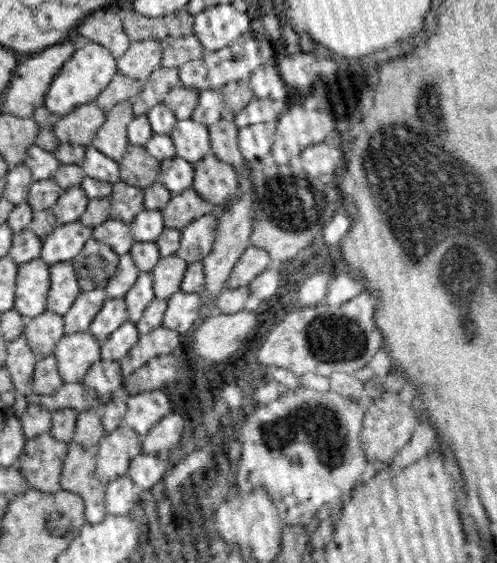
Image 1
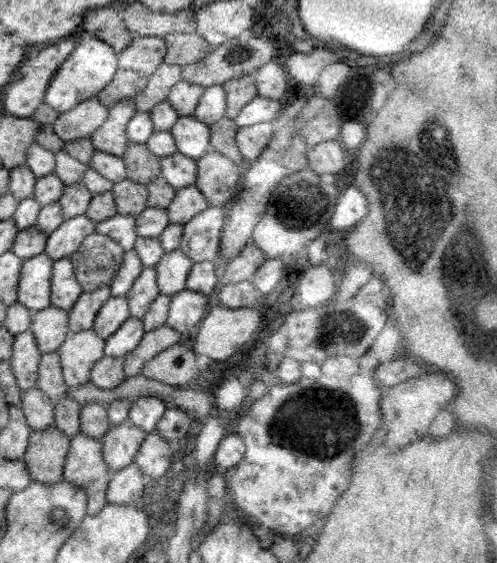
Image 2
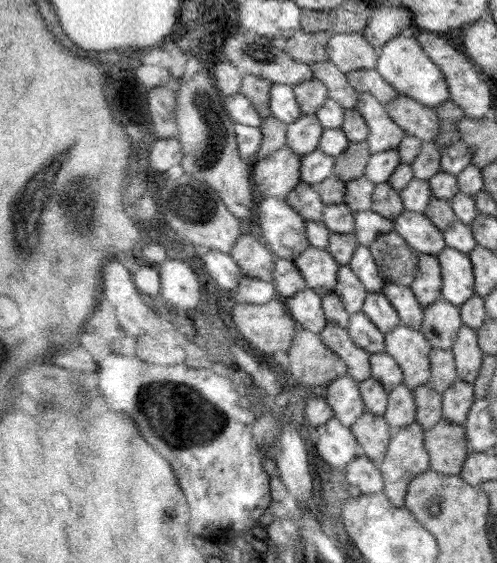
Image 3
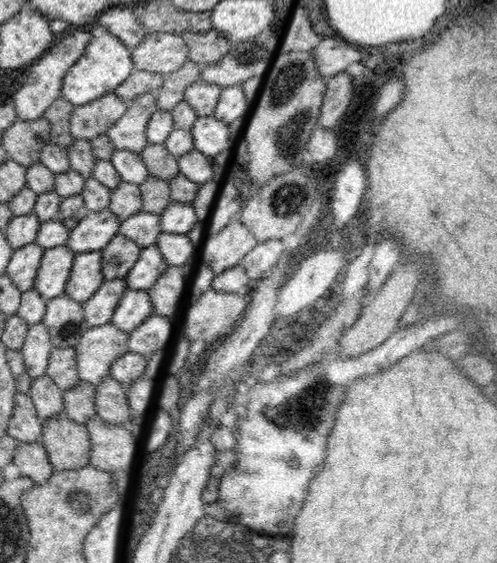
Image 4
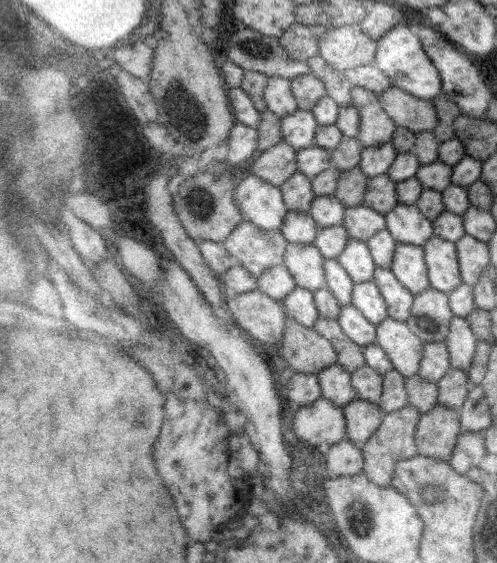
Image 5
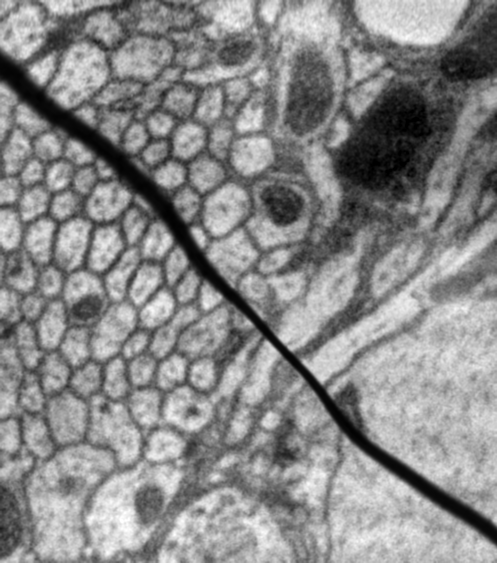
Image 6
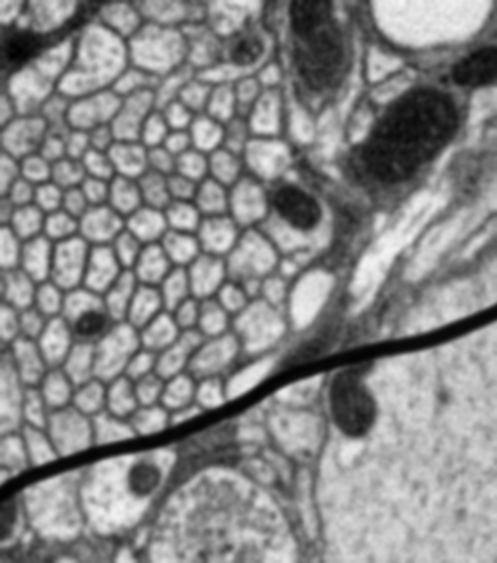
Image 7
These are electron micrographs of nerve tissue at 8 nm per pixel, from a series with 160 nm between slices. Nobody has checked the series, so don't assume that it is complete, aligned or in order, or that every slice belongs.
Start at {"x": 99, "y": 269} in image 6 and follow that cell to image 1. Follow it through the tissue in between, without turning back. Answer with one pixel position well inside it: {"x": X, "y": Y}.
{"x": 64, "y": 288}

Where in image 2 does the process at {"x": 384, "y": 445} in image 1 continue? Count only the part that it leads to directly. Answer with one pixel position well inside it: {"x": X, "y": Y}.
{"x": 408, "y": 409}

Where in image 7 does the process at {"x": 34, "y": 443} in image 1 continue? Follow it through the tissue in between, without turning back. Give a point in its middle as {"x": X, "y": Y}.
{"x": 70, "y": 430}

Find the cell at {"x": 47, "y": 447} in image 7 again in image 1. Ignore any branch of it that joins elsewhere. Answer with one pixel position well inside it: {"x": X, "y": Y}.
{"x": 4, "y": 482}

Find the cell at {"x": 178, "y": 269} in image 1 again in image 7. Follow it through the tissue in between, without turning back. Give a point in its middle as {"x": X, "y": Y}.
{"x": 207, "y": 273}

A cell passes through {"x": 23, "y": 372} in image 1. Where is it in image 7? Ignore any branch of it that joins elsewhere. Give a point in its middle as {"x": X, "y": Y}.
{"x": 54, "y": 343}

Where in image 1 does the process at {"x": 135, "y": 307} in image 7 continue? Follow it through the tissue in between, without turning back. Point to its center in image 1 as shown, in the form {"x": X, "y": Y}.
{"x": 113, "y": 313}

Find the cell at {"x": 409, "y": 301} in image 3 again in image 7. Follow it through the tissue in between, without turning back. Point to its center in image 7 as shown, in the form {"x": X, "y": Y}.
{"x": 117, "y": 300}

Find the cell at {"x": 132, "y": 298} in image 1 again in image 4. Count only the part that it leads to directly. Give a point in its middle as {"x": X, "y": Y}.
{"x": 165, "y": 292}

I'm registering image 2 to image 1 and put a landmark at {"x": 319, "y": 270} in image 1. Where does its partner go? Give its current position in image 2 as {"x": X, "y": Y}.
{"x": 319, "y": 270}

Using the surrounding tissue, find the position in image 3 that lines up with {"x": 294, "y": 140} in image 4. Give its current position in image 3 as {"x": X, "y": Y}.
{"x": 188, "y": 144}

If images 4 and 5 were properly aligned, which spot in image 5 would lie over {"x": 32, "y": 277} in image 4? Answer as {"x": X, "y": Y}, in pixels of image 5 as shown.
{"x": 469, "y": 276}

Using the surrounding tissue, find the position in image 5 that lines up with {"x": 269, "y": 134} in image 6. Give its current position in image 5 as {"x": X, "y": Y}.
{"x": 219, "y": 125}

